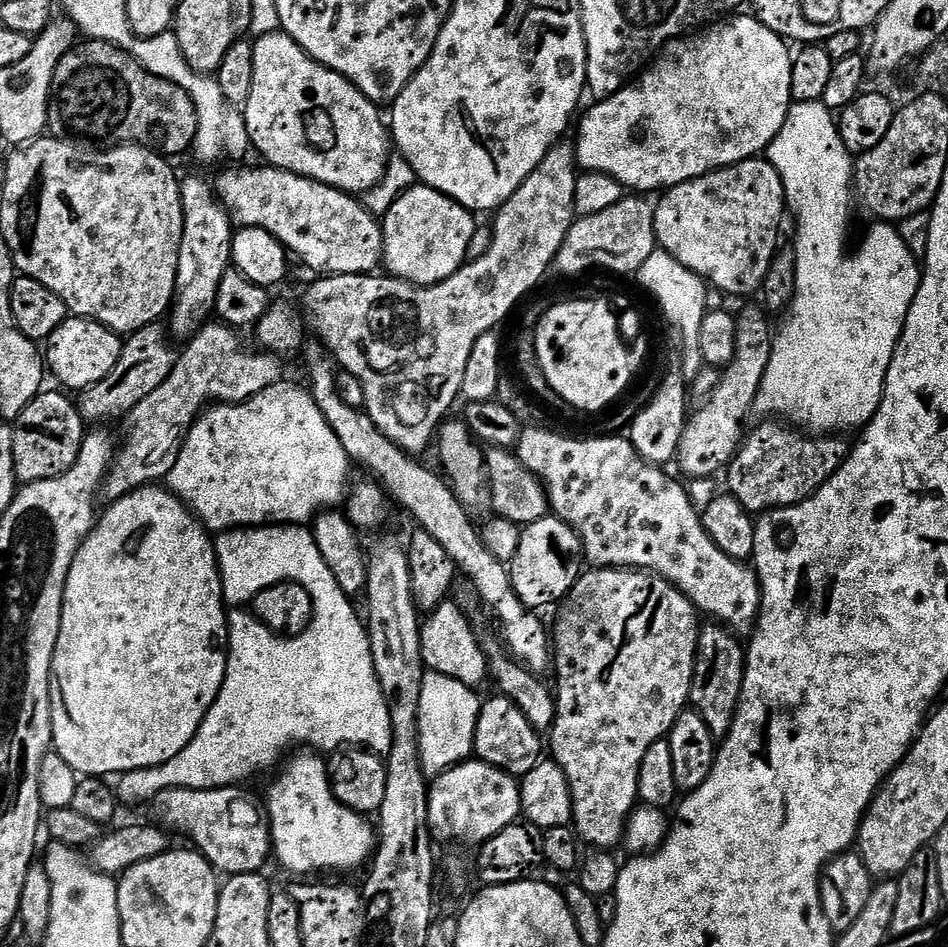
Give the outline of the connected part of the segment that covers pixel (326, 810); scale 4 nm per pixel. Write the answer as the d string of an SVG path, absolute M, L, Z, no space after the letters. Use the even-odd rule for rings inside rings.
M300 750L297 756L285 759L279 765L280 773L268 788L266 823L270 833L271 851L288 872L348 872L367 861L374 852L374 828L367 824L361 813L350 810L334 798L328 781L327 763L315 751Z

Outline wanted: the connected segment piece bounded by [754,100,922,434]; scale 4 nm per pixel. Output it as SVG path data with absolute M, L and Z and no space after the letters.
M802 100L793 103L792 107L788 109L788 117L782 130L778 130L778 134L766 149L766 159L774 166L774 170L778 170L778 174L782 178L787 207L796 215L796 234L794 233L796 284L792 287L792 298L786 308L788 317L781 322L780 329L776 328L774 332L769 364L765 368L760 389L756 394L755 411L765 412L763 415L768 418L783 418L795 427L807 430L812 434L840 434L845 431L843 428L863 429L864 425L874 418L880 405L880 399L884 393L886 370L890 366L890 358L896 349L906 314L910 310L910 302L920 285L921 261L918 259L917 253L916 256L912 253L912 248L904 241L903 234L896 229L899 227L892 222L873 223L873 228L865 234L864 241L860 244L860 257L857 258L856 264L844 257L844 235L848 232L848 207L851 206L852 200L854 204L854 156L842 142L838 120L833 109L828 108L820 100Z

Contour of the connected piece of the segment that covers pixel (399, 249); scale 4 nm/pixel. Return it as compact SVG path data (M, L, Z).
M427 186L407 188L382 217L382 264L387 275L404 280L404 264L416 262L418 284L421 286L437 284L452 276L469 259L468 247L471 246L472 235L476 232L476 224L472 218L473 213L469 209L462 207L457 200L442 195L438 190Z

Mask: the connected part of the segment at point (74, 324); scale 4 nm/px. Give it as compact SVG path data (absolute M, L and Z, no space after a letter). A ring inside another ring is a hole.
M82 316L65 318L53 332L48 335L46 341L46 368L49 373L56 375L56 380L65 389L76 388L83 390L92 384L102 382L120 357L122 340L117 333L106 325L90 320Z

